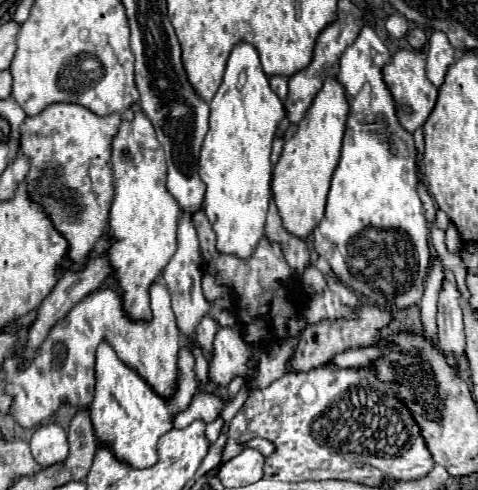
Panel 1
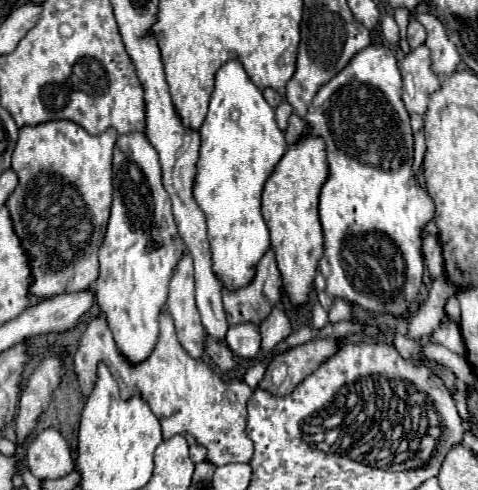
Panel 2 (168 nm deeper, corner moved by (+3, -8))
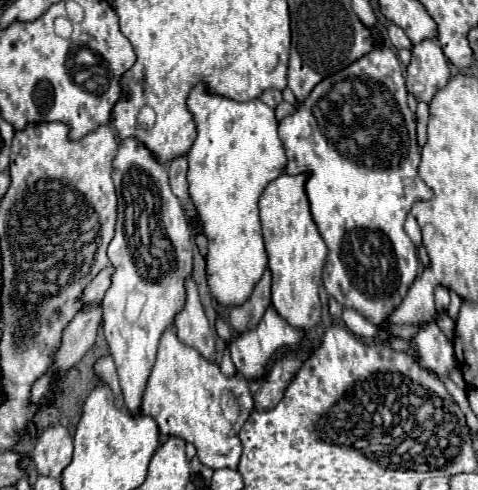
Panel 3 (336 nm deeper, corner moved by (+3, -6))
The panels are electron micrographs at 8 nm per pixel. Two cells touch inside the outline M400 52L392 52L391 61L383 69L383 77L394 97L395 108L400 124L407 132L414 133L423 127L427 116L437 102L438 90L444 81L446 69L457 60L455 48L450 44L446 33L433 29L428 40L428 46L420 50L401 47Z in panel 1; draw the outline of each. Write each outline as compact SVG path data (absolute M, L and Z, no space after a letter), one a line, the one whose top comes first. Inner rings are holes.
M433 29L428 40L425 70L428 80L434 86L442 86L446 69L457 60L454 51L446 33Z
M428 46L423 47L422 51L401 48L400 52L395 52L395 50L392 52L390 63L383 69L383 77L394 97L400 124L407 132L414 133L416 129L423 127L427 116L434 109L439 87L434 86L426 75L425 64Z

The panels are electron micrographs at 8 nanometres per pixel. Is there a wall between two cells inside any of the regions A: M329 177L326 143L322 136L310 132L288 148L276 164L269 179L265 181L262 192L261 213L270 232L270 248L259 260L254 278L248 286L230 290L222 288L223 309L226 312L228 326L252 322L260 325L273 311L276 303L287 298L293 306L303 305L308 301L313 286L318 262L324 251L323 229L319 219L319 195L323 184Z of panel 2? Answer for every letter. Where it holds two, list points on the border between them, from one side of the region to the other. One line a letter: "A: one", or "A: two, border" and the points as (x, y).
A: two, border (270, 246), (282, 276), (285, 297)

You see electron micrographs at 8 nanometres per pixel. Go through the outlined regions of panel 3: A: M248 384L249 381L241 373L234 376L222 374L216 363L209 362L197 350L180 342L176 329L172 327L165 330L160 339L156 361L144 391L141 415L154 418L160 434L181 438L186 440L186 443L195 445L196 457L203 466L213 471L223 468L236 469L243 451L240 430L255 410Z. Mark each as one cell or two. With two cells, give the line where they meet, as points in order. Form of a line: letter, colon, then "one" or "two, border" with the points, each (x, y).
A: one

